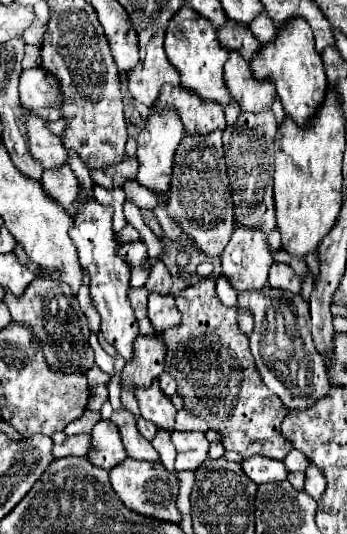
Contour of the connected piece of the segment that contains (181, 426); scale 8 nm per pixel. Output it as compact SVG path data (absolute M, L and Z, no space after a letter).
M180 410L178 414L176 414L176 430L198 430L198 432L208 432L208 424L202 420L202 418L198 418L198 416L194 416L194 414L190 414L190 412L186 412L186 410Z

